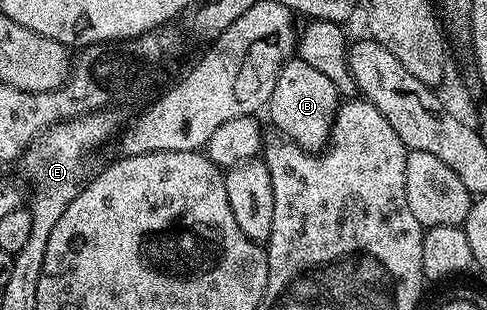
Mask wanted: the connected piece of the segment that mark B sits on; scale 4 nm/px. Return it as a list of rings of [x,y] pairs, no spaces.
[[[291,59],[279,71],[279,79],[275,79],[275,91],[269,96],[267,114],[280,136],[293,141],[300,149],[320,151],[328,146],[338,108],[339,94],[331,79],[315,71],[315,67],[307,67],[300,59]]]

